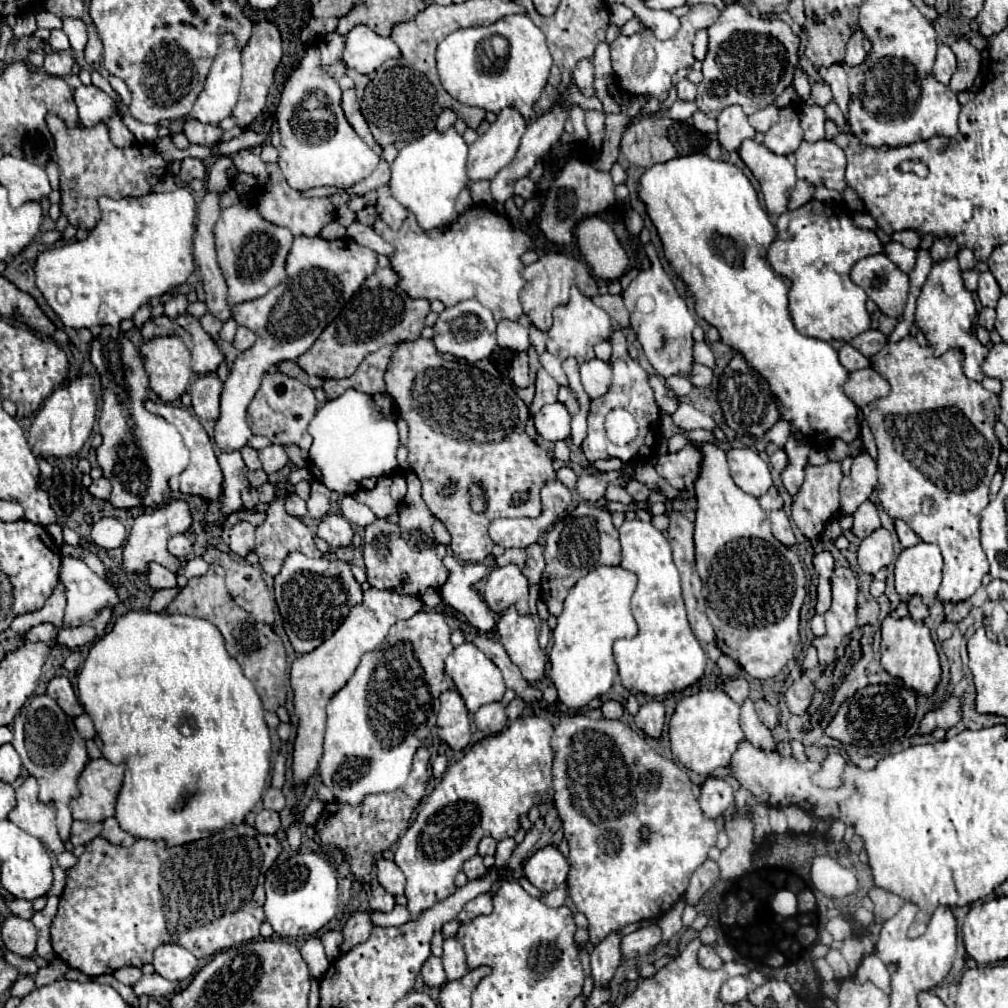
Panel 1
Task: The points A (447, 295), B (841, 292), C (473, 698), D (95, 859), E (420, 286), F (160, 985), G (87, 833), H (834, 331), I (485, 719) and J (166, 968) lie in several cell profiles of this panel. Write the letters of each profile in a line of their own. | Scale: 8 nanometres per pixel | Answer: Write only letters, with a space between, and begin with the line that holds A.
A E
B H
C
D
F
G
I
J

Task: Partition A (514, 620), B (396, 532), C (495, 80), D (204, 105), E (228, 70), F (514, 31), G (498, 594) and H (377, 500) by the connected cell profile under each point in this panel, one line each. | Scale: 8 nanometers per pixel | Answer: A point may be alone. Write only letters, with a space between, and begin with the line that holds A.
A
B
C F
D E
G
H

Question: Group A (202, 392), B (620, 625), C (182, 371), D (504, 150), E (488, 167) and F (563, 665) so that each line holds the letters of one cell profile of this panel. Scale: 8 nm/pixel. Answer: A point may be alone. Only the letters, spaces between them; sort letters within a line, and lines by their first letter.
A
B F
C
D E

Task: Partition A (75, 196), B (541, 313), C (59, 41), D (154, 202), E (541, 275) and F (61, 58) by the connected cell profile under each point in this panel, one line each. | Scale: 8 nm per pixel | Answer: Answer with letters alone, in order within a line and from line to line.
A
B E
C
D
F

